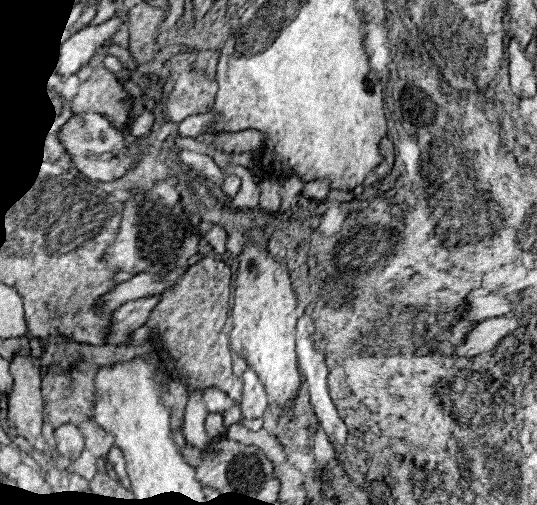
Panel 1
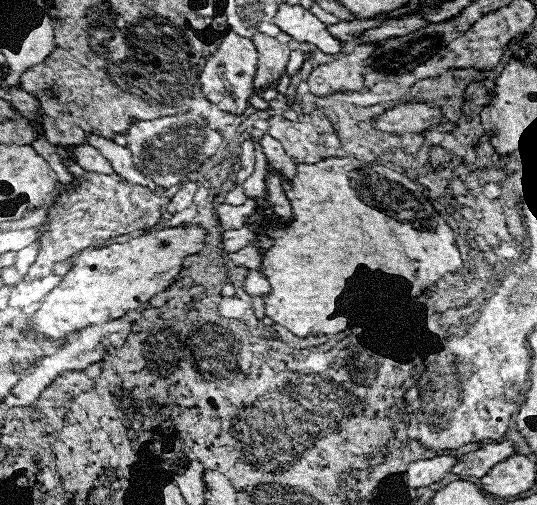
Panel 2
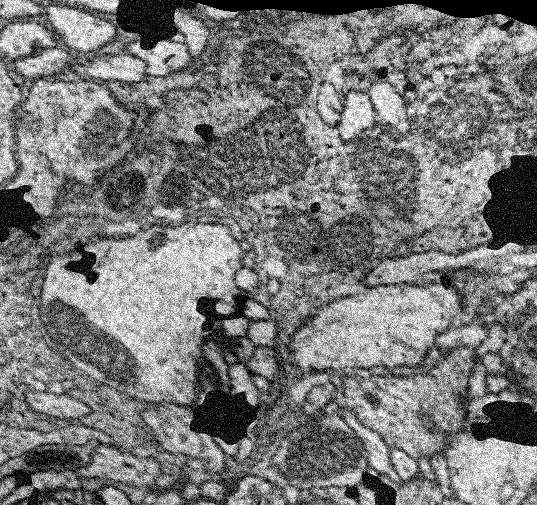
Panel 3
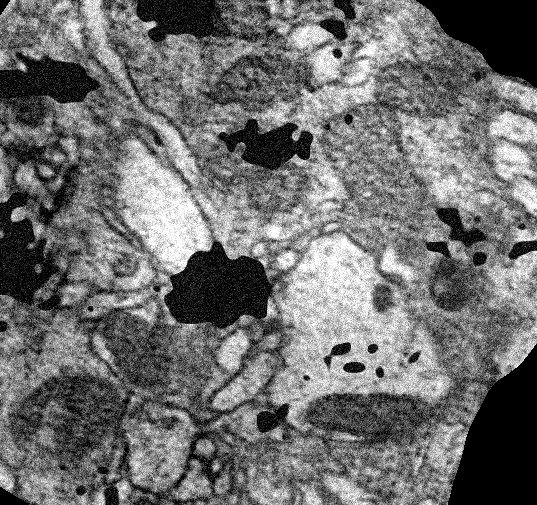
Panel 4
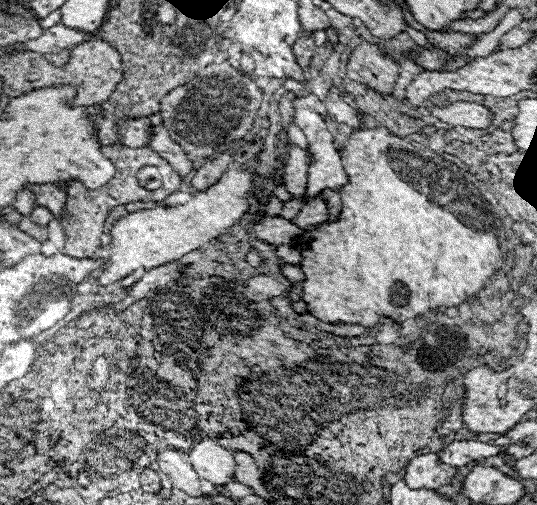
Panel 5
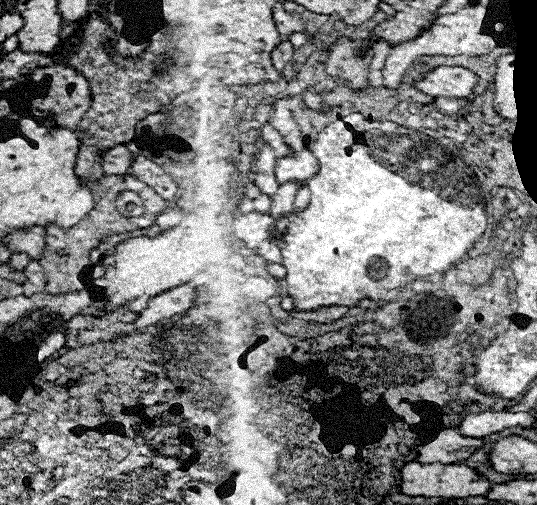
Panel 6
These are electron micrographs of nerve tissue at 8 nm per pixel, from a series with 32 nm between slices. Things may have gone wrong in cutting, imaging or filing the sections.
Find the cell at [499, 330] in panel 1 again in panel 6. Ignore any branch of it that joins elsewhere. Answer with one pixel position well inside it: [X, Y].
[206, 501]

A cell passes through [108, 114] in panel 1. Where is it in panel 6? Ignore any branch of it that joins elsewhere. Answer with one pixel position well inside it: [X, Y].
[286, 25]

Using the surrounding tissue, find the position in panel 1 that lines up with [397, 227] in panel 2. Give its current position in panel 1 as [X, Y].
[299, 22]

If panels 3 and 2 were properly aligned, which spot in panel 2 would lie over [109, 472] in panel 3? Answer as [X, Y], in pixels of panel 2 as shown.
[343, 69]

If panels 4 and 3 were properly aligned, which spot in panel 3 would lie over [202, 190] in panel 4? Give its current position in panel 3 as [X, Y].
[352, 284]

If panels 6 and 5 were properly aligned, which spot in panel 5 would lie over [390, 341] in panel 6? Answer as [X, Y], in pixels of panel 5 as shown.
[403, 367]

